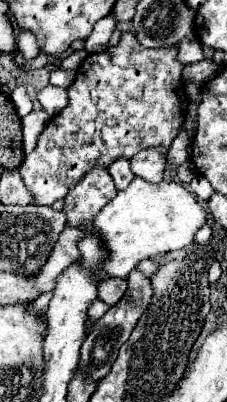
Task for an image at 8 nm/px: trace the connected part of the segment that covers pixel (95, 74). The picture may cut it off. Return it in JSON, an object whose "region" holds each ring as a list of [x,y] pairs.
{"region":[[[124,32],[116,46],[100,54],[90,54],[82,62],[76,72],[76,80],[68,88],[68,106],[48,122],[34,152],[26,156],[20,168],[20,176],[24,178],[26,188],[34,194],[36,204],[52,204],[62,200],[66,192],[94,166],[108,168],[114,160],[132,158],[148,146],[162,150],[170,148],[180,124],[184,122],[186,108],[184,84],[180,78],[182,64],[176,60],[176,54],[178,48],[144,48],[132,32]]]}

